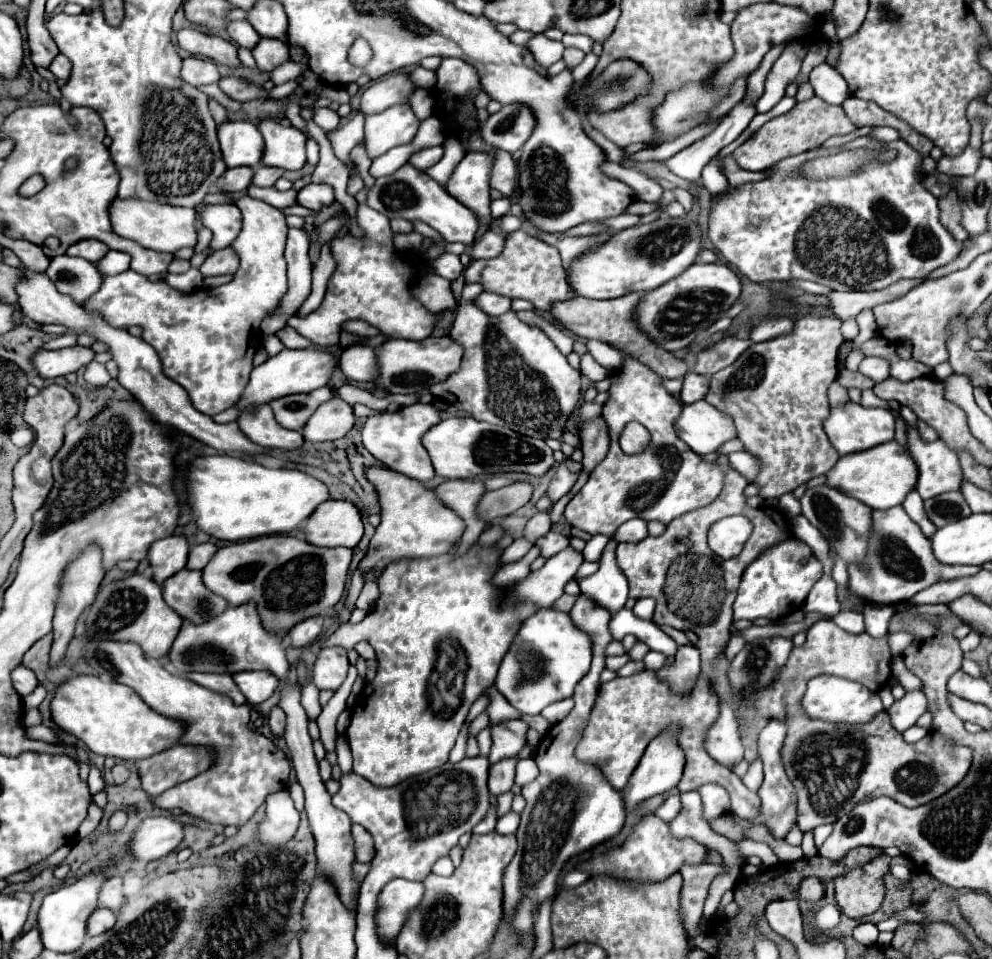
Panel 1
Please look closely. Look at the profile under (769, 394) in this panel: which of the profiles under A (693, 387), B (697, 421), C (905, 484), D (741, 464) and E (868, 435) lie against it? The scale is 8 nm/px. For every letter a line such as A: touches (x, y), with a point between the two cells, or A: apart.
A: touches (707, 389)
B: touches (724, 413)
C: touches (833, 465)
D: touches (756, 459)
E: touches (827, 435)

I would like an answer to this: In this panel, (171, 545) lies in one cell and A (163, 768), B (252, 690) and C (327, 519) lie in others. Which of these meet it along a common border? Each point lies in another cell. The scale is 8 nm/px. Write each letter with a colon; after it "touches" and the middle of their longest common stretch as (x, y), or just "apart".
A: apart
B: apart
C: apart

